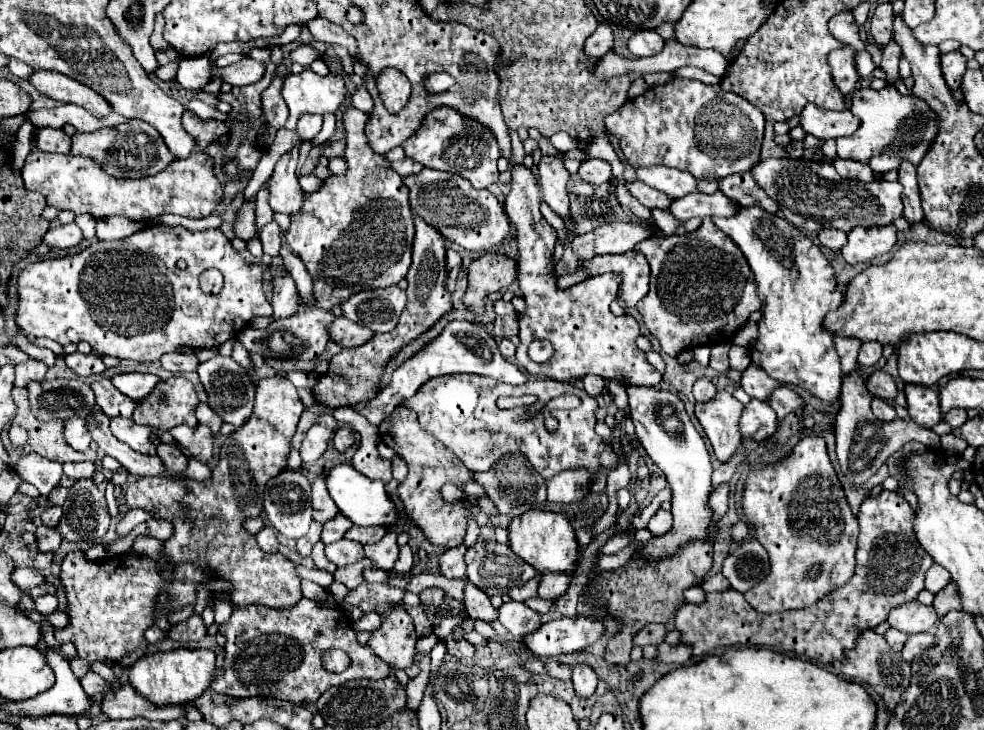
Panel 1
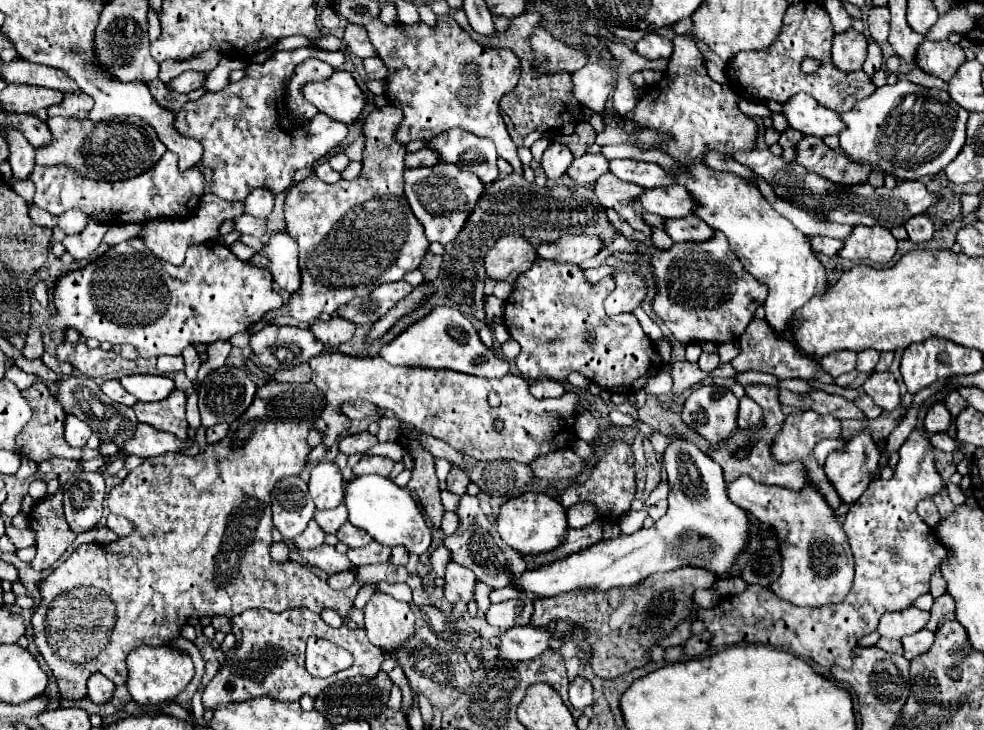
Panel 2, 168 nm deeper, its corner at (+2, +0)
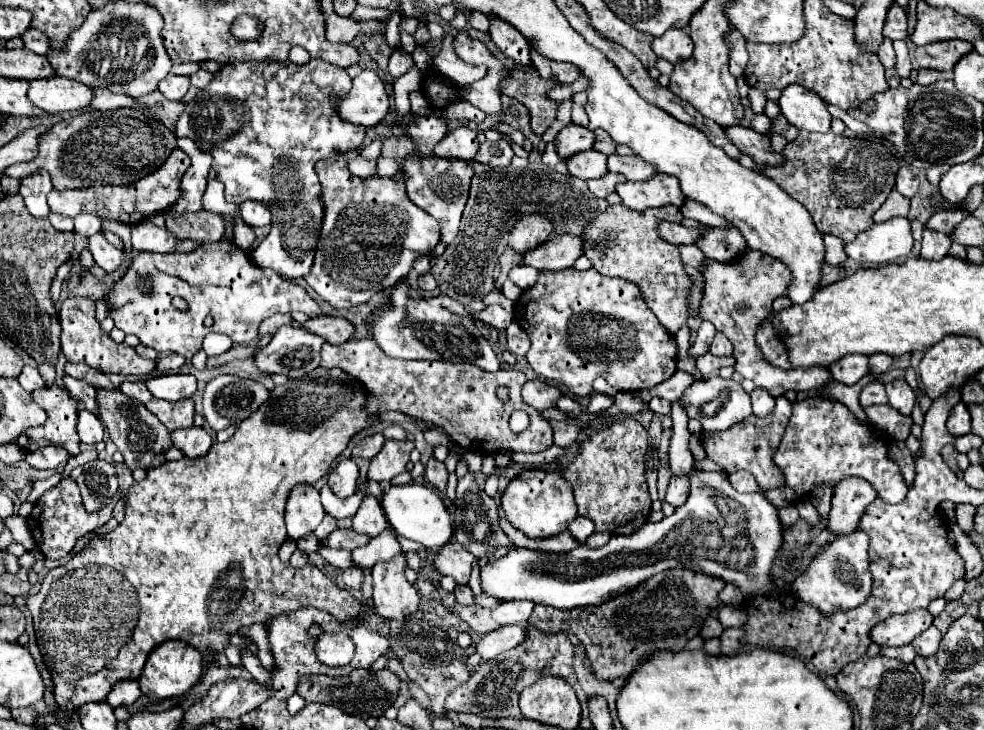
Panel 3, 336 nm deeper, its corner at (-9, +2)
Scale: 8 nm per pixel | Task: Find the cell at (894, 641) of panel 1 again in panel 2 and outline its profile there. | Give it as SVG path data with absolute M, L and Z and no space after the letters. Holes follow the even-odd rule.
M880 637L880 641L876 643L876 647L888 651L888 653L896 653L902 655L902 643L898 639L888 639L888 637Z

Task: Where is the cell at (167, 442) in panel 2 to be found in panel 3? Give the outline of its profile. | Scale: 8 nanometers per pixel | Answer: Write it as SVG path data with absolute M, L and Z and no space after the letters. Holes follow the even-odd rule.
M191 427L191 429L183 429L183 431L173 431L171 439L175 443L175 447L179 447L189 459L197 459L207 455L207 451L213 445L211 435L201 429L201 427Z

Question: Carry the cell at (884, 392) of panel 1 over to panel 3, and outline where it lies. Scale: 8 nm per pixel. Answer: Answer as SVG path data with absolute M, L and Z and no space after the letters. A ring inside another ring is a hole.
M895 379L895 381L887 383L885 387L887 387L889 405L895 407L903 415L911 415L911 411L915 407L915 401L917 401L917 395L909 387L909 383L905 379Z

